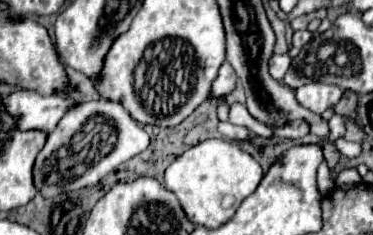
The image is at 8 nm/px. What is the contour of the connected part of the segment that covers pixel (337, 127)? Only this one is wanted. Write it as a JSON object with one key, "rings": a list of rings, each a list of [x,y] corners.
{"rings":[[[334,115],[330,121],[328,121],[328,125],[330,125],[330,139],[340,139],[342,135],[344,135],[344,123],[346,123],[346,119],[342,119],[342,115]]]}

